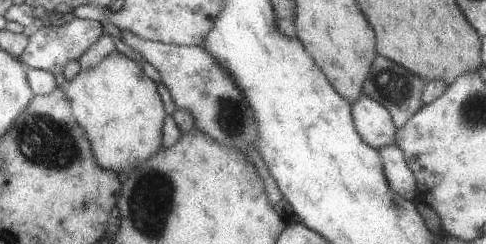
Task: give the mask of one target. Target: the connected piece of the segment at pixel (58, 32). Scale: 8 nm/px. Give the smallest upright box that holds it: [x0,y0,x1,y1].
[18,18,103,74]

